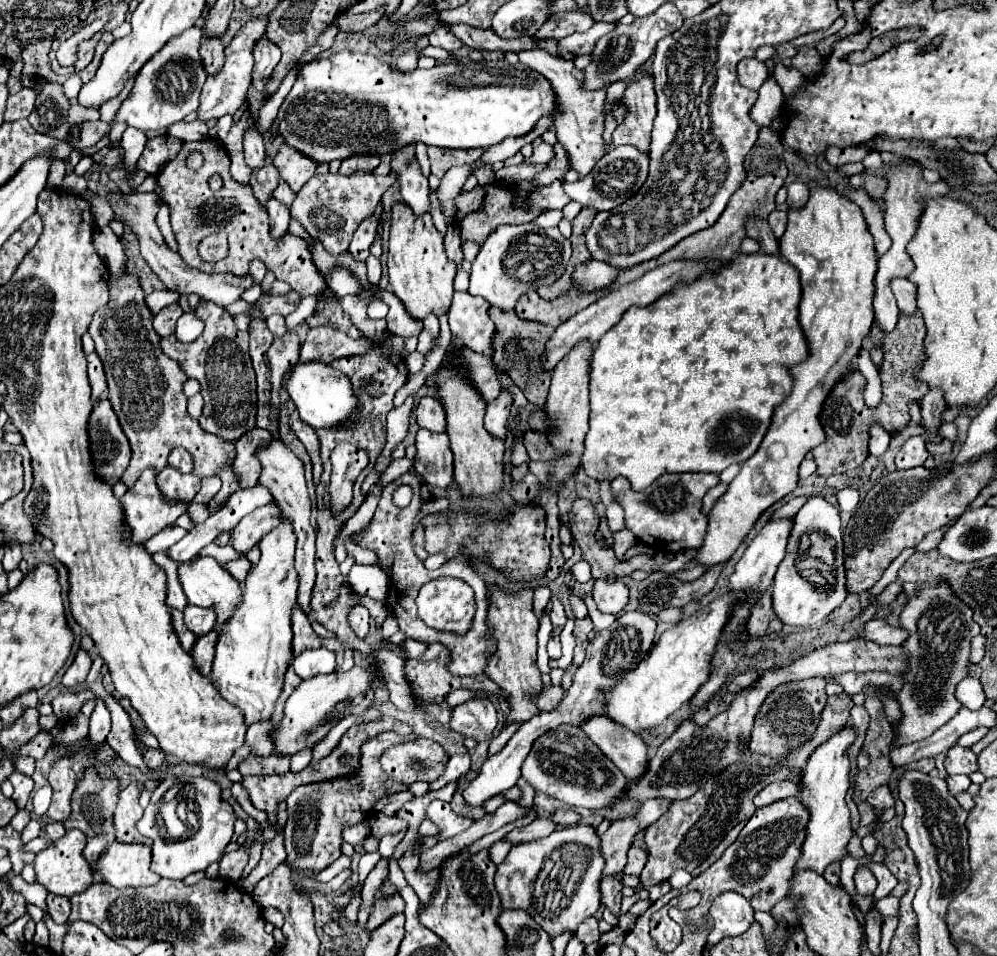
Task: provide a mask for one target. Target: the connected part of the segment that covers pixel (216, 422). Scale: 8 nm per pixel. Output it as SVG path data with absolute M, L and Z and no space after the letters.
M203 303L197 315L205 321L205 331L191 343L173 341L170 347L168 336L161 338L161 349L169 359L175 359L183 373L197 379L201 385L201 395L205 399L199 425L203 431L213 433L229 443L243 437L247 431L255 429L257 415L257 395L255 395L255 373L249 357L249 333L241 333L233 317L215 303Z

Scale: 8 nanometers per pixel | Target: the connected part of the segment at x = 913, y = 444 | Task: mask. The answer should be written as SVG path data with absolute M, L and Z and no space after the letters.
M921 435L917 437L909 437L905 441L905 445L899 449L899 453L895 455L895 467L901 469L913 469L913 467L921 467L925 463L925 459L929 457L929 451L925 447L925 439Z

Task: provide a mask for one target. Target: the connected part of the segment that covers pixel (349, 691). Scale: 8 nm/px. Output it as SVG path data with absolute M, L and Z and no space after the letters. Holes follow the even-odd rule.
M367 665L367 667L353 667L347 673L315 675L309 681L301 681L301 685L293 691L293 695L287 699L283 707L283 719L279 727L271 733L273 755L291 757L303 749L313 749L321 739L325 739L331 727L337 725L341 719L345 719L345 715L349 715L351 709L363 701L363 693L375 681L375 675L371 675L371 671L373 667ZM305 731L309 737L301 737Z

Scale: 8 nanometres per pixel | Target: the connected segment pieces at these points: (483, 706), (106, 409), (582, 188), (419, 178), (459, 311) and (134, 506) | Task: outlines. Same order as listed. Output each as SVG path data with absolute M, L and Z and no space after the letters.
M487 697L473 699L453 707L451 727L463 737L483 741L493 733L495 725L497 725L497 711Z
M101 399L93 407L87 423L87 433L91 437L89 443L95 475L105 483L115 485L121 479L123 471L127 469L131 447L107 399Z
M621 145L613 147L583 179L575 183L565 181L563 189L573 201L579 201L583 207L595 207L597 211L611 211L617 205L625 203L631 195L635 195L635 191L639 191L639 187L647 179L647 171L649 171L649 155L635 151L635 147L631 145Z
M407 147L407 151L399 151L399 155L393 155L391 167L399 167L399 185L403 201L419 217L431 213L431 201L429 201L427 177L421 175L419 163L417 161L409 163L413 157L415 157L415 147Z
M455 291L448 311L448 323L453 335L463 335L463 343L475 353L491 357L491 335L495 325L487 315L489 303L473 297L467 291Z
M151 469L121 497L121 507L125 523L131 527L131 543L145 543L187 511L183 503L163 501L155 487L155 471Z

